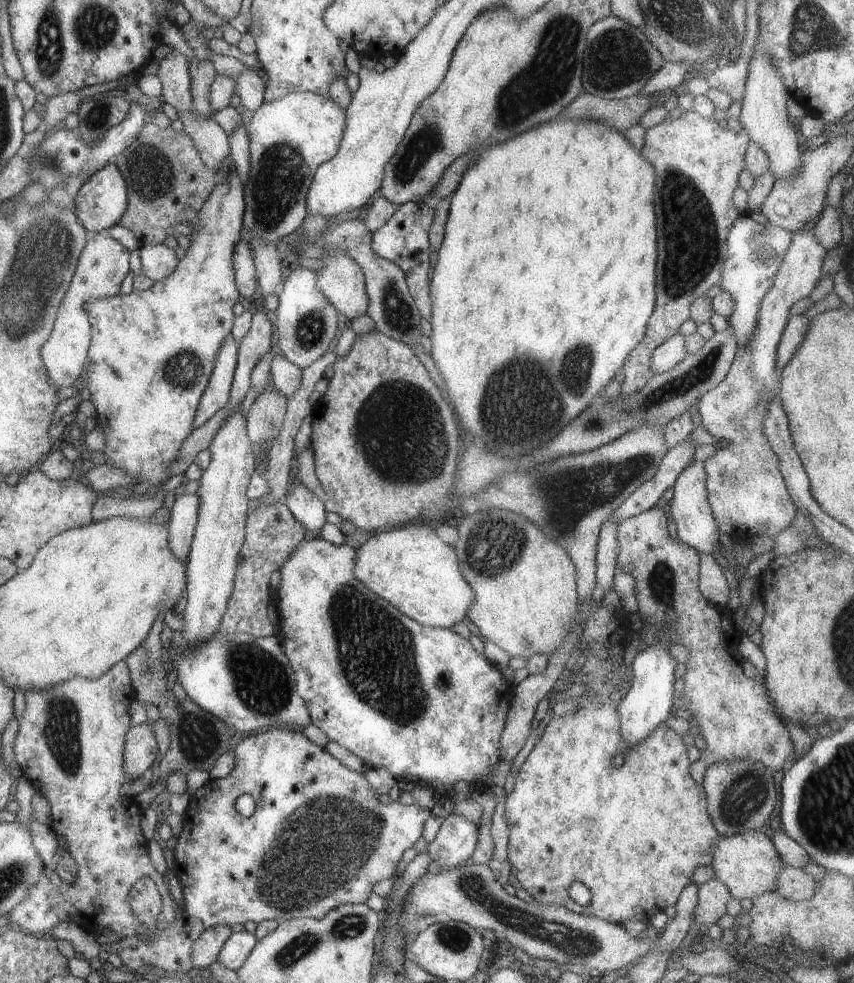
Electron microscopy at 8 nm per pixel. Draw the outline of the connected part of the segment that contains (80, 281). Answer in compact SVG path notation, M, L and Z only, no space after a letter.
M99 232L87 237L76 270L57 309L49 338L40 348L43 366L56 392L58 388L72 385L72 382L84 373L91 329L86 310L82 306L91 300L117 295L121 281L130 270L129 261L130 252L109 234Z

